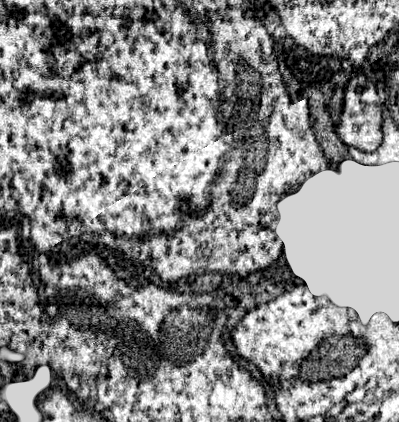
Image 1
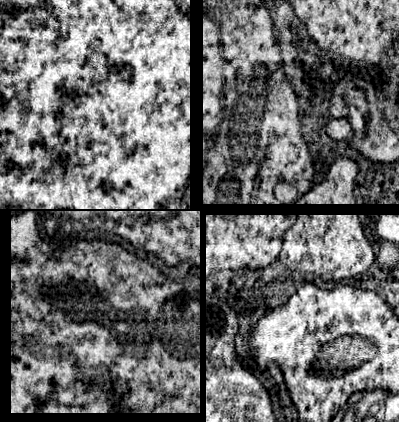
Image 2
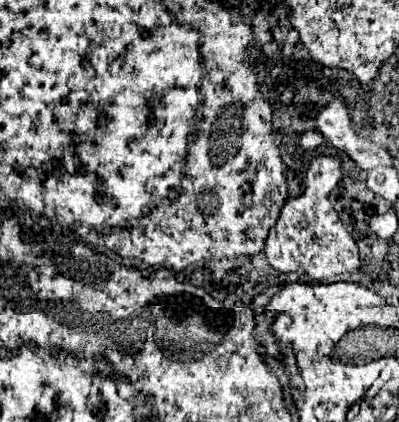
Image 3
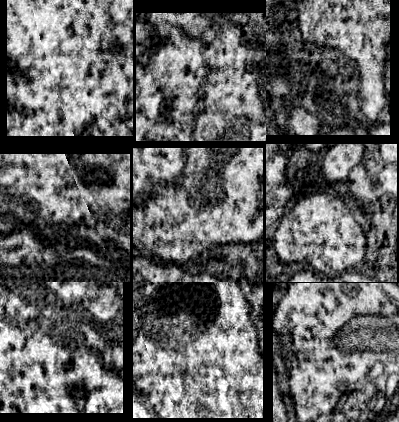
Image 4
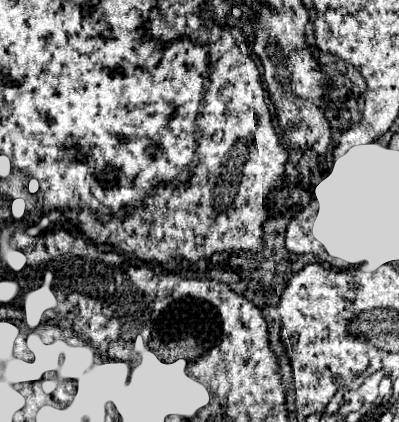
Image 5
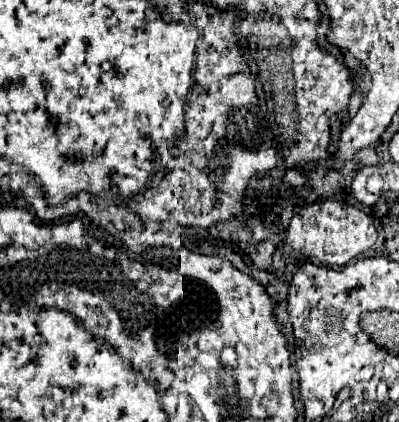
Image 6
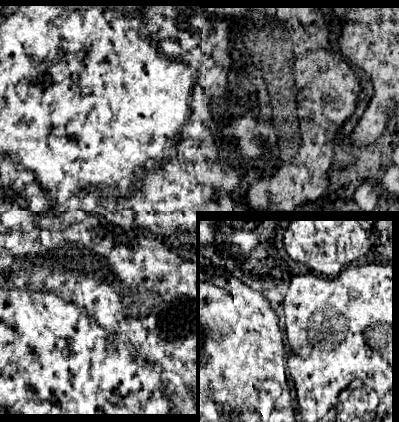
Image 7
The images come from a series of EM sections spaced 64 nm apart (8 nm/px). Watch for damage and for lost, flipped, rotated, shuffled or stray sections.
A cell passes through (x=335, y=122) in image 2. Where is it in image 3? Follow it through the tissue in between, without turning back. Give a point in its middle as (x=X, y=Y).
(x=310, y=140)

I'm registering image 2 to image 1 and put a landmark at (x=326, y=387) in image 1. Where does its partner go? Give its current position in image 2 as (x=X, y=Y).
(x=323, y=392)

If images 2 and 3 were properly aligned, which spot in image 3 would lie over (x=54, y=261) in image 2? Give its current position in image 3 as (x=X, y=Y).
(x=36, y=279)

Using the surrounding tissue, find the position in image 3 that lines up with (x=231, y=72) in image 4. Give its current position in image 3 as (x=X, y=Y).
(x=223, y=65)

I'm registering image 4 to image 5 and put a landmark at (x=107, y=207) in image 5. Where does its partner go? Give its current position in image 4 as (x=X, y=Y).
(x=101, y=199)

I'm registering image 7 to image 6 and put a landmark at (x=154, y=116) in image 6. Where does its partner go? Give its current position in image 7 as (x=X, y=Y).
(x=154, y=122)

